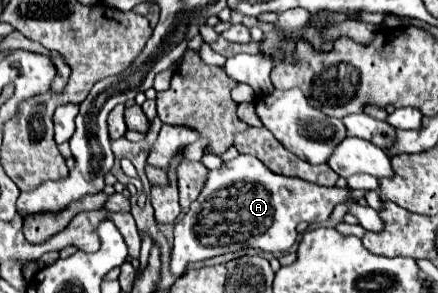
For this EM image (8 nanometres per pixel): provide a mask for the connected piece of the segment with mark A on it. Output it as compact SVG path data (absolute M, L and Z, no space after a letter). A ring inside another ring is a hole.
M241 154L235 160L223 162L221 168L209 172L209 178L207 178L199 198L195 202L191 202L189 212L183 216L181 222L177 222L173 256L171 256L171 266L169 266L171 274L181 276L187 268L185 264L189 264L189 262L199 262L199 260L205 260L211 256L237 252L243 248L259 248L259 250L273 252L273 254L285 254L295 244L295 238L297 238L295 228L299 222L309 222L309 224L325 222L337 204L345 204L349 208L349 214L353 214L365 230L373 230L373 232L381 230L381 218L377 216L377 210L373 210L369 206L359 206L351 198L351 190L347 186L345 188L317 186L317 184L305 182L301 178L275 174L259 158L255 158L251 154Z

